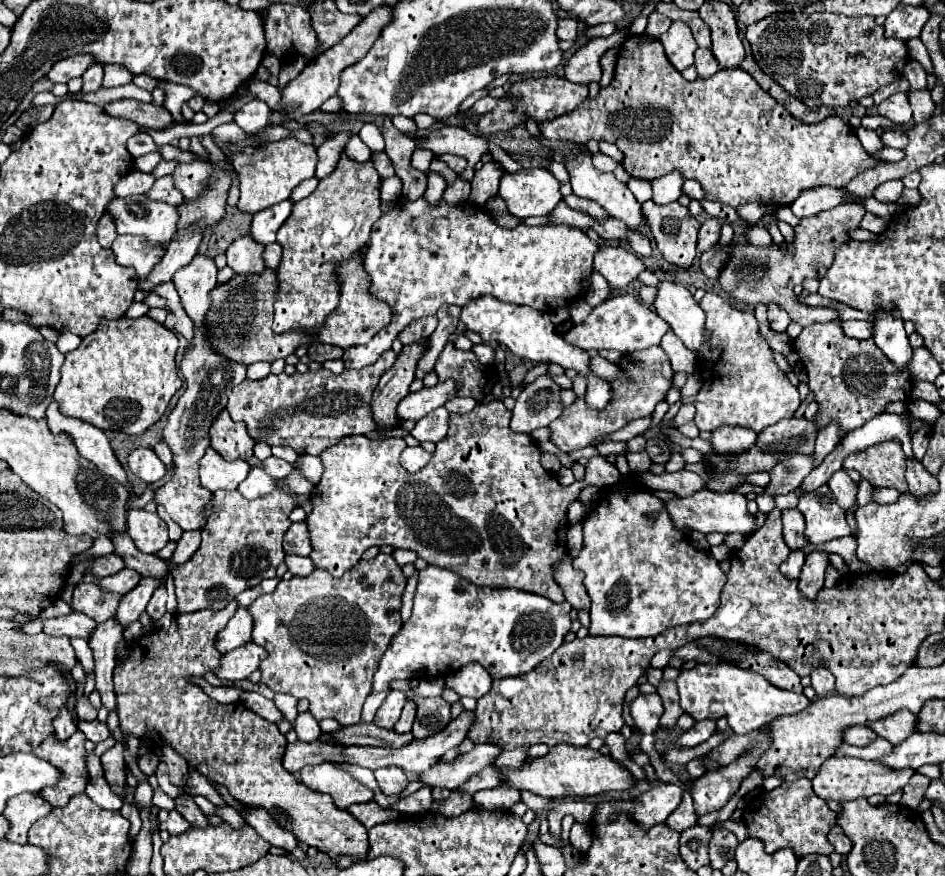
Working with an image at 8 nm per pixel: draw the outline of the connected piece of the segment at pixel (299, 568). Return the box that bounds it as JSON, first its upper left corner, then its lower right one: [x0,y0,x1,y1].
[285,556,315,576]

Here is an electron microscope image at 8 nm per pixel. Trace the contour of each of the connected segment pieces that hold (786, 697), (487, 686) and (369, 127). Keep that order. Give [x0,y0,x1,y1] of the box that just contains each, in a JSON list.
[[675,664,809,734],[445,664,491,698],[359,122,385,152]]

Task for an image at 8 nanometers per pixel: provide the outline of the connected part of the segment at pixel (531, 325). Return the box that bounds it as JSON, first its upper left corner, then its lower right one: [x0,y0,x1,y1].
[461,296,611,410]

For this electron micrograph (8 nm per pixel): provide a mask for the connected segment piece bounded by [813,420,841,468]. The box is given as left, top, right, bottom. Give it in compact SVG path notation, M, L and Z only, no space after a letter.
M831 420L829 424L825 424L825 426L819 430L819 436L817 436L815 443L815 464L813 468L817 468L825 456L836 448L839 440L841 440L841 426L839 426L837 420Z

